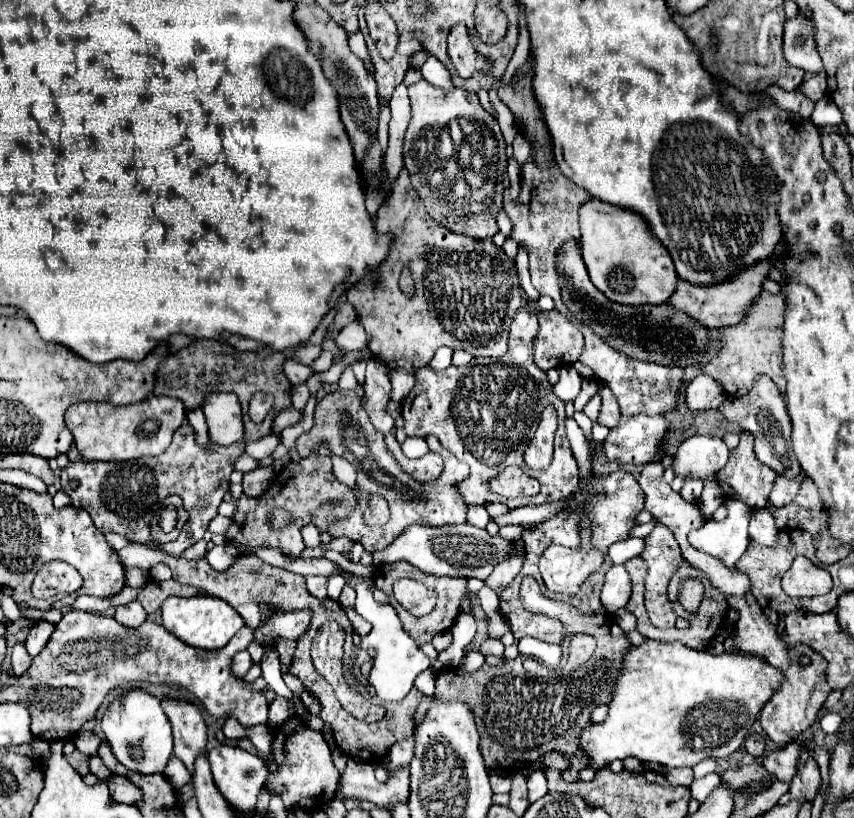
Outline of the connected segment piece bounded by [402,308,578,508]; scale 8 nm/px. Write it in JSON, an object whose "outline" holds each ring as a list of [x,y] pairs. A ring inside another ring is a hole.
{"outline":[[[520,308],[520,310],[516,312],[516,316],[514,316],[514,322],[512,322],[512,326],[510,326],[510,350],[508,350],[508,354],[506,354],[506,356],[502,356],[502,358],[476,358],[476,366],[448,366],[448,368],[446,368],[446,370],[442,370],[442,372],[424,372],[424,374],[418,374],[418,378],[416,378],[416,384],[414,384],[414,389],[412,390],[412,392],[410,392],[410,394],[408,394],[408,398],[406,398],[406,400],[404,400],[404,404],[402,404],[402,416],[404,416],[404,428],[406,428],[406,432],[408,432],[408,436],[416,436],[416,434],[422,434],[422,438],[426,438],[428,434],[434,434],[434,436],[438,436],[438,440],[440,440],[440,444],[442,444],[444,448],[448,448],[448,450],[450,450],[450,452],[452,452],[452,454],[454,454],[454,456],[456,456],[458,460],[462,460],[462,462],[466,462],[466,464],[470,466],[470,472],[472,472],[472,474],[470,474],[470,476],[468,476],[467,479],[460,482],[460,484],[458,484],[457,486],[458,493],[461,496],[464,496],[464,498],[466,498],[466,502],[468,502],[468,505],[488,504],[488,502],[501,502],[507,505],[507,500],[513,499],[513,498],[504,498],[503,496],[500,496],[492,492],[492,490],[490,490],[490,486],[488,486],[488,480],[490,480],[490,478],[494,478],[494,476],[498,476],[498,472],[500,472],[500,470],[504,470],[506,466],[520,466],[520,468],[522,468],[522,470],[524,470],[526,474],[530,474],[530,476],[534,476],[534,478],[536,478],[536,480],[540,482],[540,494],[538,494],[538,496],[534,496],[534,498],[532,497],[515,498],[514,504],[507,505],[510,506],[510,508],[516,508],[516,506],[527,506],[530,504],[534,506],[534,504],[546,504],[546,502],[556,502],[556,500],[564,500],[564,498],[568,498],[570,494],[574,494],[574,492],[576,492],[576,488],[578,488],[578,466],[576,466],[576,460],[574,460],[574,456],[572,456],[572,452],[570,452],[570,444],[568,444],[568,438],[566,438],[566,432],[564,432],[564,420],[566,420],[566,414],[564,414],[564,402],[562,402],[562,400],[560,400],[560,398],[558,398],[558,396],[556,396],[556,394],[552,392],[552,384],[548,382],[548,376],[546,376],[546,372],[544,372],[544,370],[540,370],[540,368],[538,368],[538,366],[534,364],[534,348],[532,348],[532,342],[534,342],[534,338],[536,338],[536,336],[538,336],[538,318],[536,318],[536,314],[534,314],[534,312],[528,312],[526,308]],[[450,380],[458,380],[460,384],[458,384],[456,388],[452,388],[452,382],[450,382]],[[548,404],[554,404],[554,406],[558,408],[558,434],[556,434],[556,456],[558,456],[558,474],[542,474],[542,472],[532,472],[532,470],[530,470],[530,468],[528,468],[528,466],[524,464],[524,446],[528,446],[528,442],[530,442],[530,438],[532,438],[532,434],[534,434],[534,430],[536,430],[536,428],[534,428],[534,424],[538,424],[538,418],[540,418],[540,412],[542,412],[542,410],[544,410],[544,408],[546,408]],[[512,416],[514,416],[514,420],[516,420],[516,426],[518,426],[518,424],[532,424],[532,426],[526,426],[526,428],[518,428],[518,430],[516,430],[516,428],[514,428],[514,420],[512,420]]]}

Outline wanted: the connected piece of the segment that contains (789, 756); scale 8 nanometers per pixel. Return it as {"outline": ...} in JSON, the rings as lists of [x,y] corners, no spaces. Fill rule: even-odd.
{"outline":[[[792,742],[788,744],[788,748],[782,748],[782,750],[774,750],[770,752],[766,758],[764,758],[764,768],[776,776],[780,782],[786,782],[790,784],[794,774],[796,774],[796,762],[798,762],[798,756],[808,750],[808,744],[806,742]]]}

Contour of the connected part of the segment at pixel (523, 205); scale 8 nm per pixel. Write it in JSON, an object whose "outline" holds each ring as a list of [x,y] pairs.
{"outline":[[[530,154],[528,160],[522,164],[522,174],[520,174],[520,194],[516,200],[512,200],[510,192],[504,194],[504,210],[512,220],[512,232],[510,238],[528,250],[530,258],[530,276],[532,276],[532,286],[540,294],[552,296],[556,302],[556,310],[562,314],[570,314],[566,304],[562,302],[560,296],[560,286],[558,286],[558,272],[554,268],[554,260],[558,256],[558,250],[562,244],[568,240],[578,242],[580,240],[580,226],[578,226],[578,210],[582,204],[590,200],[590,194],[584,188],[578,188],[572,180],[568,180],[552,160],[550,168],[540,168],[534,162],[534,156]]]}

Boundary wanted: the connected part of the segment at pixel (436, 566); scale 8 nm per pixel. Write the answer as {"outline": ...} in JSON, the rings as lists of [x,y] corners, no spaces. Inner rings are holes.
{"outline":[[[412,524],[404,528],[404,532],[394,538],[382,552],[374,554],[374,566],[386,564],[386,562],[408,562],[420,572],[426,574],[438,574],[438,576],[468,576],[468,578],[480,578],[486,580],[492,572],[492,568],[510,558],[512,554],[524,556],[526,550],[522,542],[508,540],[502,536],[490,538],[484,528],[476,528],[472,524],[458,524],[458,526],[442,526],[442,528],[430,528]]]}

